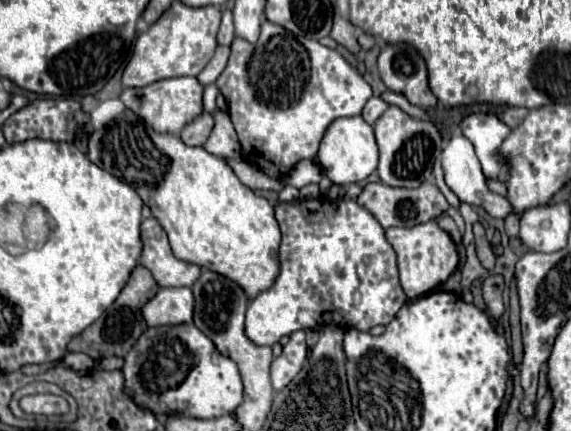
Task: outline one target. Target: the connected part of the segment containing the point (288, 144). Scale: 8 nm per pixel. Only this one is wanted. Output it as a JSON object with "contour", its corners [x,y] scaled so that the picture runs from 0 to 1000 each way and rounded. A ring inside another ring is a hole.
{"contour":[[[469,46],[459,56],[448,102],[410,88],[399,153],[378,186],[378,200],[399,237],[399,260],[424,334],[424,362],[473,413],[497,413],[525,371],[553,371],[560,325],[567,320],[574,292],[588,274],[627,269],[637,251],[637,237],[644,237],[644,227],[651,223],[648,195],[592,121],[564,107],[553,93],[518,84]],[[476,227],[487,232],[483,246],[473,246]],[[497,227],[504,227],[501,241],[494,237]]]}

